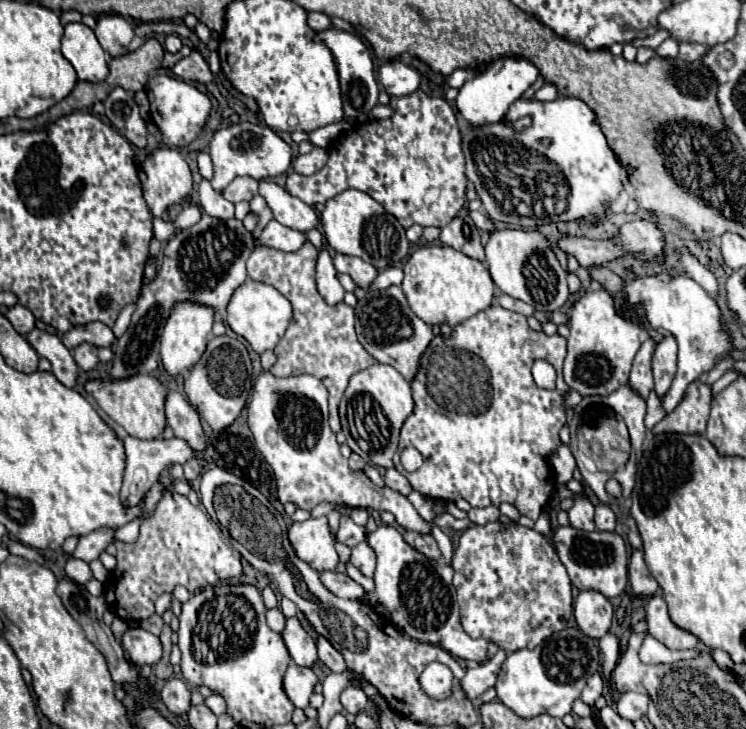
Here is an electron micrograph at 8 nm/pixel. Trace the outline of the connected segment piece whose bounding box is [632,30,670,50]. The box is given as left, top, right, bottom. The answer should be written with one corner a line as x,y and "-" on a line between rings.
658,30
654,35
647,38
636,38
632,41
632,44
636,48
648,47
655,50
665,39
668,38
668,36
670,36
670,32
666,32
666,30

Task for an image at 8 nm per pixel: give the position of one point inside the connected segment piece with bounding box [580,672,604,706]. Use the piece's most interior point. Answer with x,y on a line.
593,691

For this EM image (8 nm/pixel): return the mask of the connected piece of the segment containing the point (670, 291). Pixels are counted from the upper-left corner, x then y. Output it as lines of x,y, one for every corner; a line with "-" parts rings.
632,274
624,280
626,294
630,304
644,302
644,314
650,324
650,328
664,328
672,332
678,340
678,372
670,386
670,390
660,398
660,404
666,412
672,412
678,402
684,398
684,392
688,384
696,378
700,378
702,372
708,372
718,358
724,358
730,354
730,338
722,330
720,322
720,310
712,296
706,294
706,290
696,284
692,278
680,274
676,278
668,278
666,274
648,276
648,278
634,278

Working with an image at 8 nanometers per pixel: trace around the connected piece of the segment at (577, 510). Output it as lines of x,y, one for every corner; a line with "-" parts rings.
570,480
566,484
572,492
574,492
574,506
568,510
568,516
570,516
570,524
578,530
596,530
594,526
594,506
582,498
582,484
578,480

